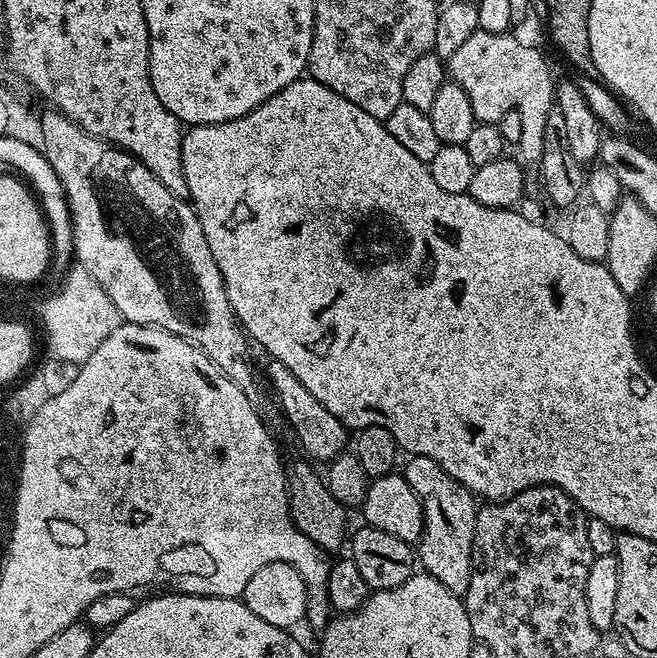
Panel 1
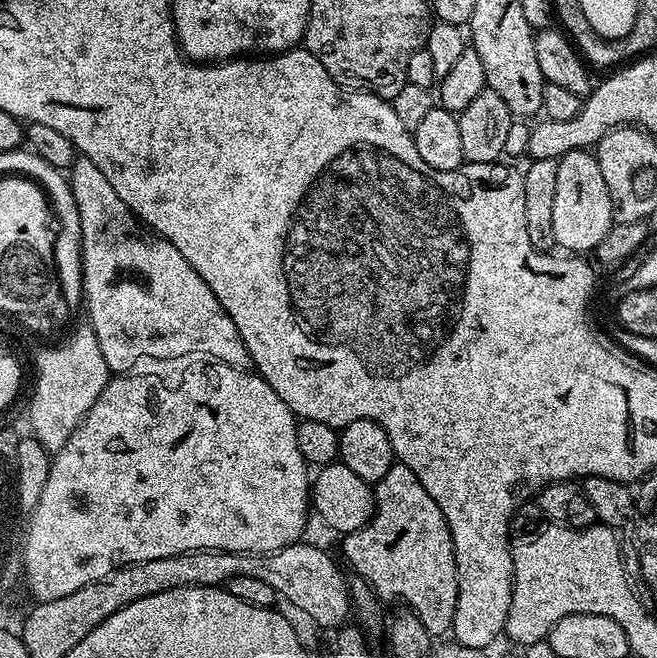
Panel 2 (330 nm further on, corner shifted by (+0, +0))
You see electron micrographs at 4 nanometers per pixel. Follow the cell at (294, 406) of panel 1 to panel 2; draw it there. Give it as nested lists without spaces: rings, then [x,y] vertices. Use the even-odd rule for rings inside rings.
[[[83,158],[73,160],[70,169],[70,183],[72,193],[74,194],[74,202],[78,206],[78,218],[82,222],[82,238],[84,239],[84,295],[88,299],[88,323],[98,338],[98,350],[102,350],[102,358],[106,358],[108,369],[113,373],[123,374],[135,369],[139,365],[136,363],[143,356],[164,360],[166,358],[188,356],[191,352],[197,352],[198,355],[204,356],[200,358],[207,358],[212,362],[228,364],[232,368],[247,369],[250,361],[248,351],[246,350],[246,342],[242,342],[242,334],[238,334],[238,326],[234,326],[230,314],[226,314],[226,310],[220,305],[218,298],[214,298],[214,290],[210,290],[210,286],[206,286],[206,282],[202,282],[198,270],[194,270],[194,266],[190,266],[190,262],[186,262],[186,258],[182,258],[182,254],[178,254],[178,250],[169,240],[153,238],[151,235],[148,235],[149,237],[131,236],[128,233],[132,228],[132,223],[134,223],[134,217],[122,202],[122,198],[118,198],[118,194],[114,194],[114,186],[110,186],[109,180],[106,179],[106,174],[102,174],[102,170],[98,170],[98,166],[94,166],[94,162]]]

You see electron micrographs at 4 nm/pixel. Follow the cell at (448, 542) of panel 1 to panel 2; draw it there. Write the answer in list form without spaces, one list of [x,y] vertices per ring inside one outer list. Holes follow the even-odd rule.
[[[393,462],[390,470],[374,486],[376,512],[366,526],[347,533],[344,540],[344,556],[348,559],[347,567],[354,570],[355,575],[363,579],[381,601],[401,600],[407,611],[413,612],[428,631],[428,635],[439,638],[452,627],[452,619],[456,613],[458,598],[458,578],[456,577],[456,559],[454,558],[454,542],[450,538],[450,530],[446,526],[446,518],[442,518],[442,510],[438,510],[438,502],[426,494],[426,486],[418,482],[414,470],[399,462]]]

